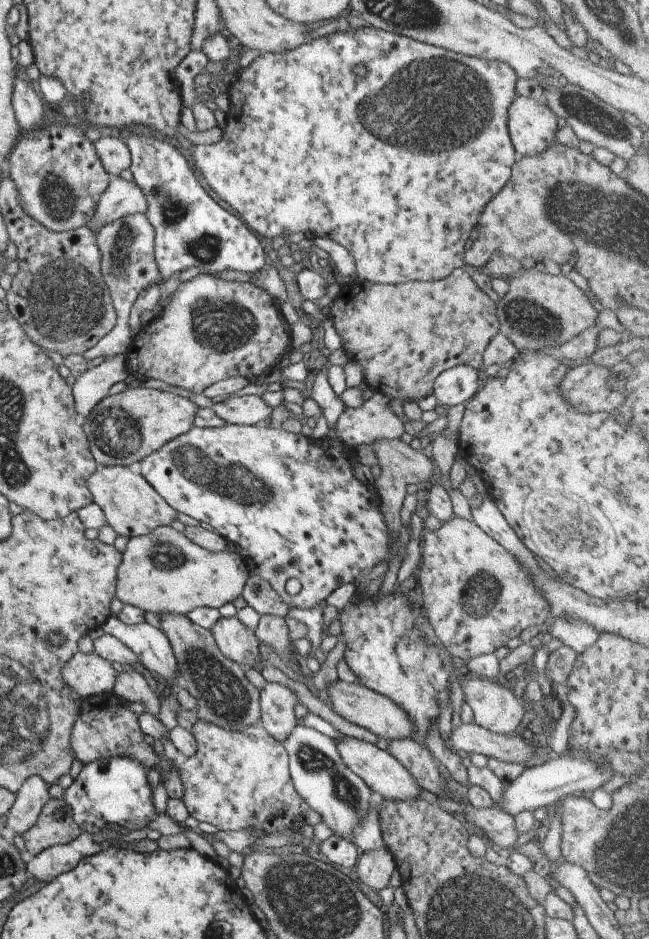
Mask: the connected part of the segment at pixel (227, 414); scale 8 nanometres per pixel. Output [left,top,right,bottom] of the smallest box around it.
[212,396,272,425]

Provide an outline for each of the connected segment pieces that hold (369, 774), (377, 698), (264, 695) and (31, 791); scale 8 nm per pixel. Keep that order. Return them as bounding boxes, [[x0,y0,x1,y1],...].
[[333,736,423,802],[325,679,415,740],[259,683,295,742],[4,774,49,835]]

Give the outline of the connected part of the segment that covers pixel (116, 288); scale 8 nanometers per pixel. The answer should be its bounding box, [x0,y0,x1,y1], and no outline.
[83,213,162,361]

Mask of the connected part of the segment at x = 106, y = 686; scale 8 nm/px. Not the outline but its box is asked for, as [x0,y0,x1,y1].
[61,651,117,700]

